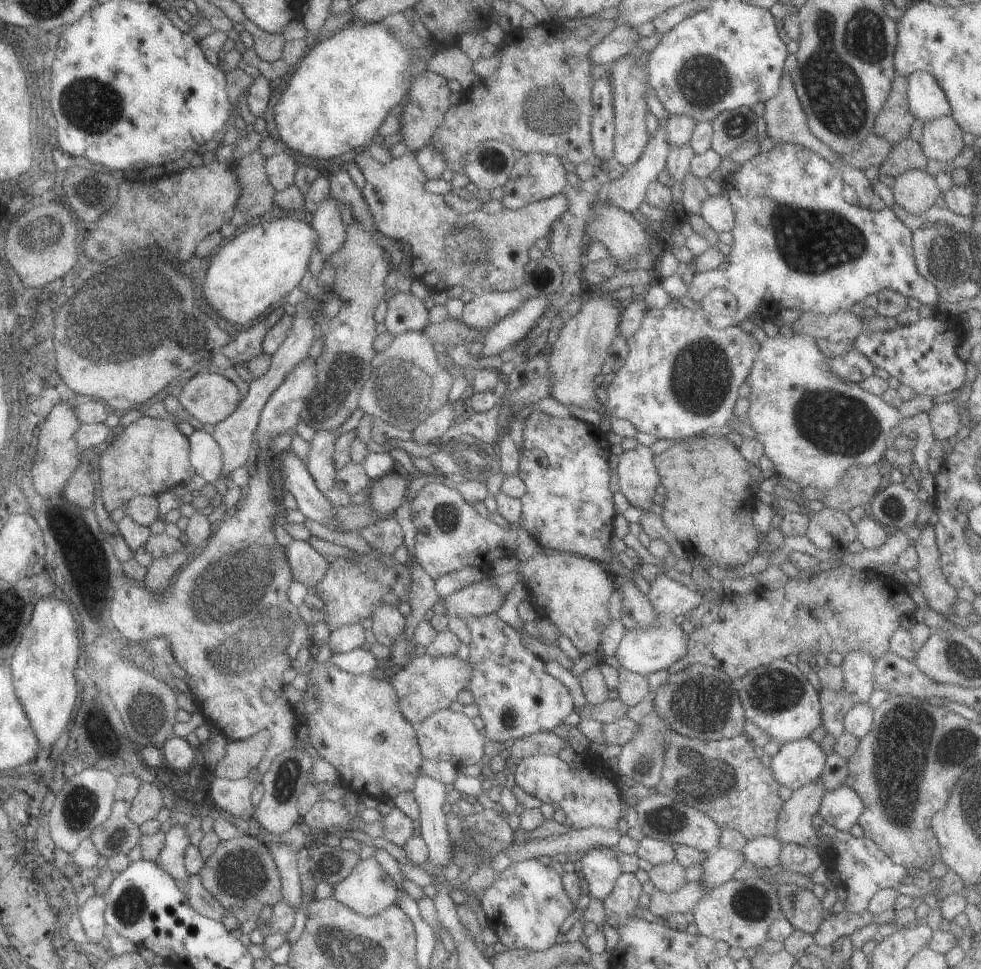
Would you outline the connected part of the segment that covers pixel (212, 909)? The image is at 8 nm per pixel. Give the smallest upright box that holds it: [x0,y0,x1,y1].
[185,874,239,931]

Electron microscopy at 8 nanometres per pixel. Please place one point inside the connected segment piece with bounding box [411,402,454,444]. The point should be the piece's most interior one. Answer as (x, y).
(426, 431)

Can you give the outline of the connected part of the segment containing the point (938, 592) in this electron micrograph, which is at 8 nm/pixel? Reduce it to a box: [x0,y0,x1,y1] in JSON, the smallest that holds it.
[915,521,958,616]

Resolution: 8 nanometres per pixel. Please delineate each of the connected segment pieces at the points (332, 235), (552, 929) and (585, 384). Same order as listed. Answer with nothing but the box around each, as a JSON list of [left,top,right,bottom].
[[309,197,345,260],[476,859,577,951],[547,290,620,415]]

